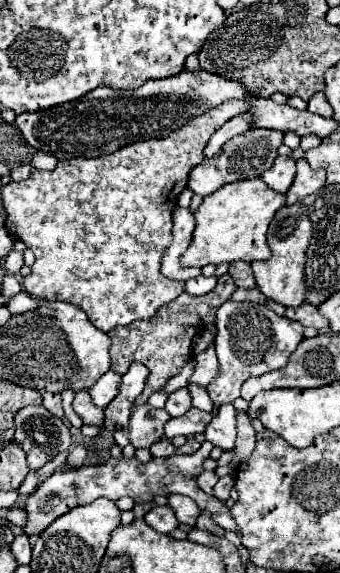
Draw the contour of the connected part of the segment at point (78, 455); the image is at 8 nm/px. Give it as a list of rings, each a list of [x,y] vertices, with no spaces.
[[[79,445],[73,449],[73,453],[69,455],[69,465],[67,467],[77,467],[77,465],[83,465],[89,457],[89,451],[87,451],[87,445]]]

